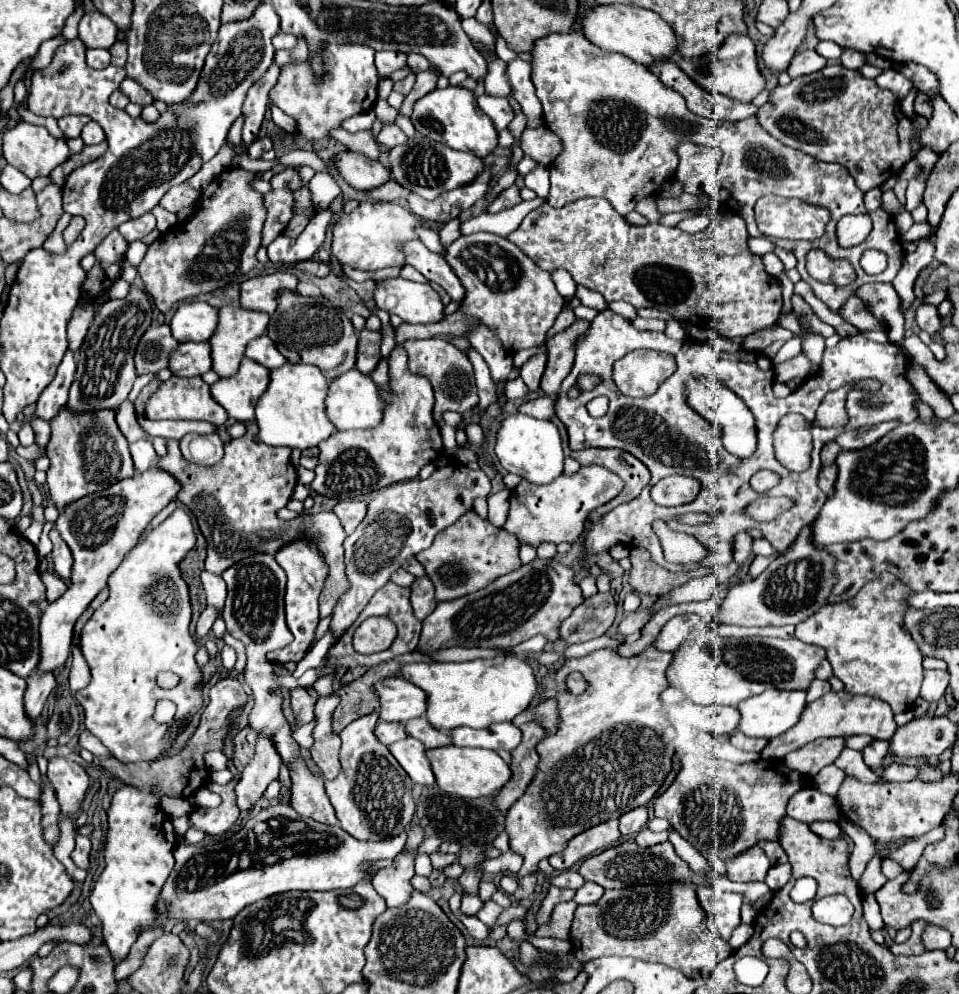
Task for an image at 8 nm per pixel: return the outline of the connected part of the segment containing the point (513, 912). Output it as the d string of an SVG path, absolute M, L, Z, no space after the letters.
M521 905L510 906L509 908L504 909L502 917L498 919L498 923L500 923L500 925L506 925L513 919L523 919L527 910L527 908Z

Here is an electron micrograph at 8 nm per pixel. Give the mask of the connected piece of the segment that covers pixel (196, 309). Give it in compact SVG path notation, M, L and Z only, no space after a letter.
M184 301L174 313L172 335L184 341L208 341L218 327L218 309L202 301Z

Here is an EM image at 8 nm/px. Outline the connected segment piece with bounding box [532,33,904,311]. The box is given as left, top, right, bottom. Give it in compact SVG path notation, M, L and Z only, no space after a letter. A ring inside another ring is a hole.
M554 33L544 39L538 39L536 47L532 49L532 57L534 57L532 59L532 83L536 87L536 97L542 103L542 117L546 121L546 127L562 139L562 153L550 165L552 187L550 187L548 203L552 207L564 207L582 197L604 197L614 205L614 209L620 215L628 215L640 199L654 197L658 193L658 189L662 189L662 185L674 177L676 167L678 167L678 155L674 153L674 147L678 147L678 143L692 141L698 145L716 145L724 153L722 165L720 165L722 187L726 191L730 191L732 199L736 201L736 211L746 221L750 237L762 237L762 233L754 225L752 209L754 209L754 203L768 193L782 195L782 197L798 197L800 201L806 201L808 205L822 205L822 207L830 209L830 221L828 221L826 233L822 237L818 237L814 241L790 241L790 239L770 239L770 241L774 241L778 247L796 255L798 273L814 289L816 297L822 299L832 311L838 311L856 287L860 287L864 283L874 283L874 281L890 283L896 277L896 273L900 271L904 249L896 241L898 231L894 227L892 217L882 209L870 213L874 227L860 245L850 247L850 249L844 249L838 245L836 221L848 213L866 213L866 207L862 201L862 191L856 187L854 179L842 165L814 161L814 157L810 157L806 153L792 149L788 145L782 145L778 139L770 137L770 133L766 133L762 129L762 125L758 125L756 117L732 123L732 121L714 121L714 119L704 119L704 117L694 115L686 107L686 101L680 97L680 93L662 85L662 81L648 67L638 65L620 53L608 53L608 51L596 47L582 33ZM816 247L826 251L832 257L848 259L856 269L854 283L846 285L846 287L836 287L832 283L820 283L820 281L812 279L806 271L806 253ZM866 249L880 249L882 253L886 253L888 267L880 275L868 275L860 267L860 257Z

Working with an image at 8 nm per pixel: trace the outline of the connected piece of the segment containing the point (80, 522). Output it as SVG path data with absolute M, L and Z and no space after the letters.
M152 467L144 473L136 473L134 477L122 479L98 493L92 493L90 497L72 501L70 505L66 505L66 509L60 511L60 517L56 519L56 529L68 543L74 555L74 565L68 591L60 599L50 603L42 613L42 661L38 669L54 671L56 667L64 665L66 657L70 655L74 623L86 611L90 601L106 587L106 579L122 563L124 555L138 543L142 531L170 501L176 499L178 491L180 485L170 473Z

